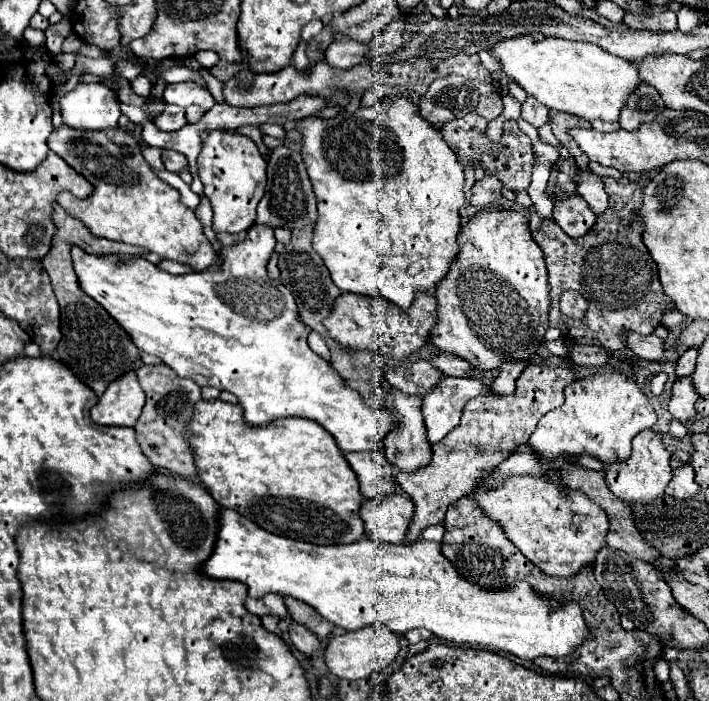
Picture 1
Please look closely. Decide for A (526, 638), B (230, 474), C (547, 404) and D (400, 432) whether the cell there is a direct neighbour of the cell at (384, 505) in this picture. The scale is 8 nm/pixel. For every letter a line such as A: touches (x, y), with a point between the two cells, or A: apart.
A: touches (384, 541)
B: touches (362, 519)
C: touches (411, 516)
D: apart

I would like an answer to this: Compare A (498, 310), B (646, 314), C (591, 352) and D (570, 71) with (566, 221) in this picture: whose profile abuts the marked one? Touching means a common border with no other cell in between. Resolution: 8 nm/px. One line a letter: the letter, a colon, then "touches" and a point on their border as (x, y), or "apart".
A: apart
B: touches (567, 234)
C: apart
D: apart

